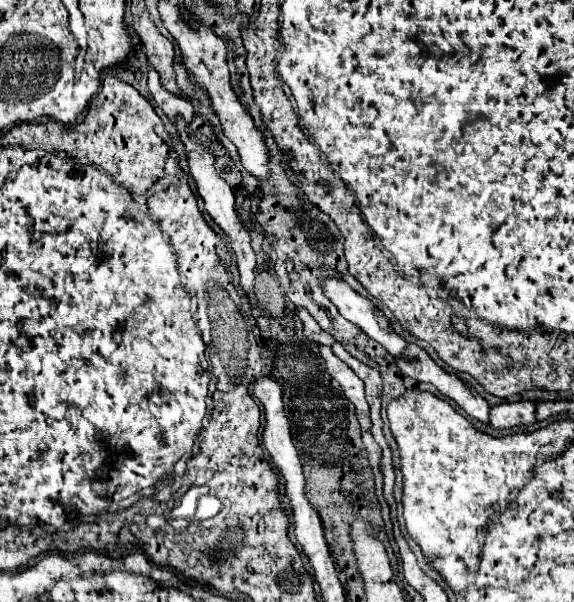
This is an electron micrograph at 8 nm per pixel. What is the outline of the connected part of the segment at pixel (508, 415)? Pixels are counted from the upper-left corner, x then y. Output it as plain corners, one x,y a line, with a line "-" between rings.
514,401
514,403
500,403
490,409
490,425
494,429
510,429
516,425
532,425
534,417
534,403
532,401

